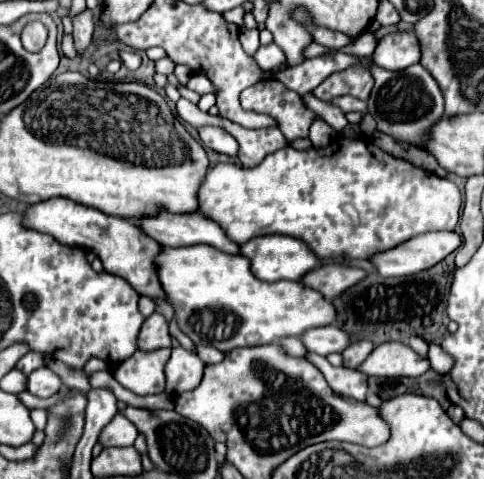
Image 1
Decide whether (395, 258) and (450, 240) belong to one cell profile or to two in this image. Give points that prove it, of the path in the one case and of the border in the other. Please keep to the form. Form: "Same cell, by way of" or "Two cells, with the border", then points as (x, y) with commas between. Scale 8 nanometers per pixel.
Same cell, by way of (427, 251), (446, 240)

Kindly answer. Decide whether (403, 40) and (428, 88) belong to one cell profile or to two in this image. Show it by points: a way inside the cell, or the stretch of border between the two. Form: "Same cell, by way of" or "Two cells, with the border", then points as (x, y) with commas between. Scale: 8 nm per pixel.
Two cells, with the border (372, 65), (394, 72), (403, 71), (404, 69), (411, 67), (412, 65), (420, 64)

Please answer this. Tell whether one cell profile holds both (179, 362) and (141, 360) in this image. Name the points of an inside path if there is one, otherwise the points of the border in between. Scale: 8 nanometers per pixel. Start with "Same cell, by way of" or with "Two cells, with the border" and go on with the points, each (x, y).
Two cells, with the border (165, 392), (165, 368), (166, 363), (168, 363), (171, 357), (171, 348)

